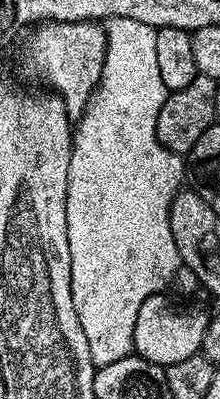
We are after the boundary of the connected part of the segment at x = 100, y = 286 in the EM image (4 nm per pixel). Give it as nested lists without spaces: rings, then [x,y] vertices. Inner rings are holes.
[[[115,17],[104,25],[104,30],[105,61],[101,78],[89,96],[84,112],[76,121],[71,166],[67,170],[67,238],[71,246],[71,294],[75,302],[75,314],[79,314],[79,326],[83,326],[83,334],[87,334],[87,346],[91,346],[91,358],[97,368],[107,366],[111,362],[119,362],[124,356],[133,352],[135,318],[139,318],[139,306],[143,306],[143,302],[147,302],[147,298],[152,295],[164,293],[174,283],[174,276],[179,269],[179,257],[175,238],[171,234],[169,211],[173,205],[173,199],[177,197],[178,192],[182,191],[181,179],[187,176],[186,161],[178,153],[164,148],[157,137],[159,110],[167,95],[163,78],[159,78],[159,62],[155,59],[157,29],[152,28],[151,25],[144,25],[143,22],[133,21],[129,17]]]

